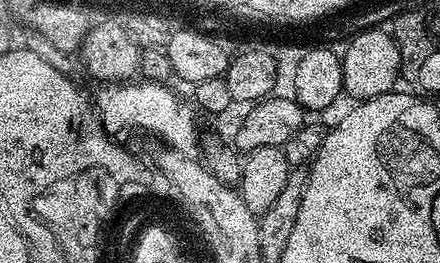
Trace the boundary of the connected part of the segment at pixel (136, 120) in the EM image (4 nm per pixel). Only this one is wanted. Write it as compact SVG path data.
M153 80L136 82L105 82L100 85L95 99L97 119L106 132L114 138L121 138L124 132L146 132L149 136L158 136L162 145L175 152L188 153L189 148L198 147L197 120L193 117L194 107L184 104L165 84L156 84Z

